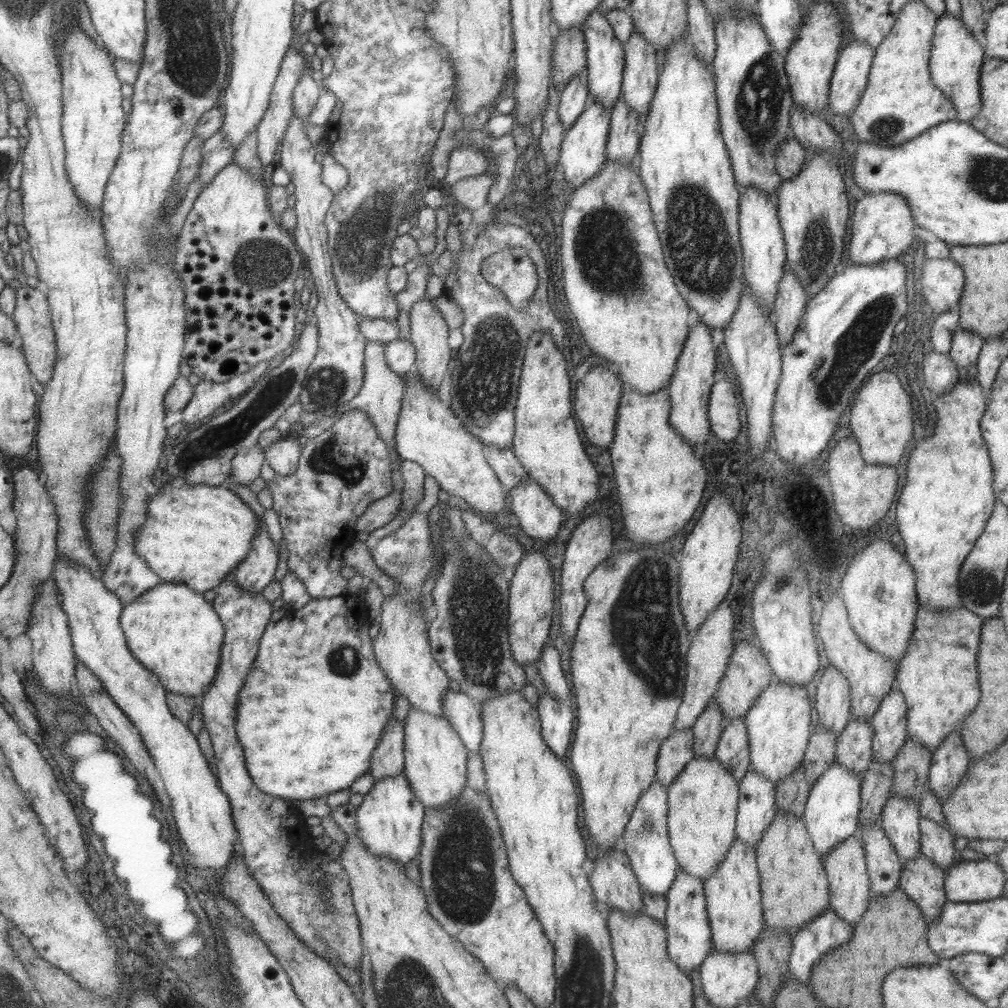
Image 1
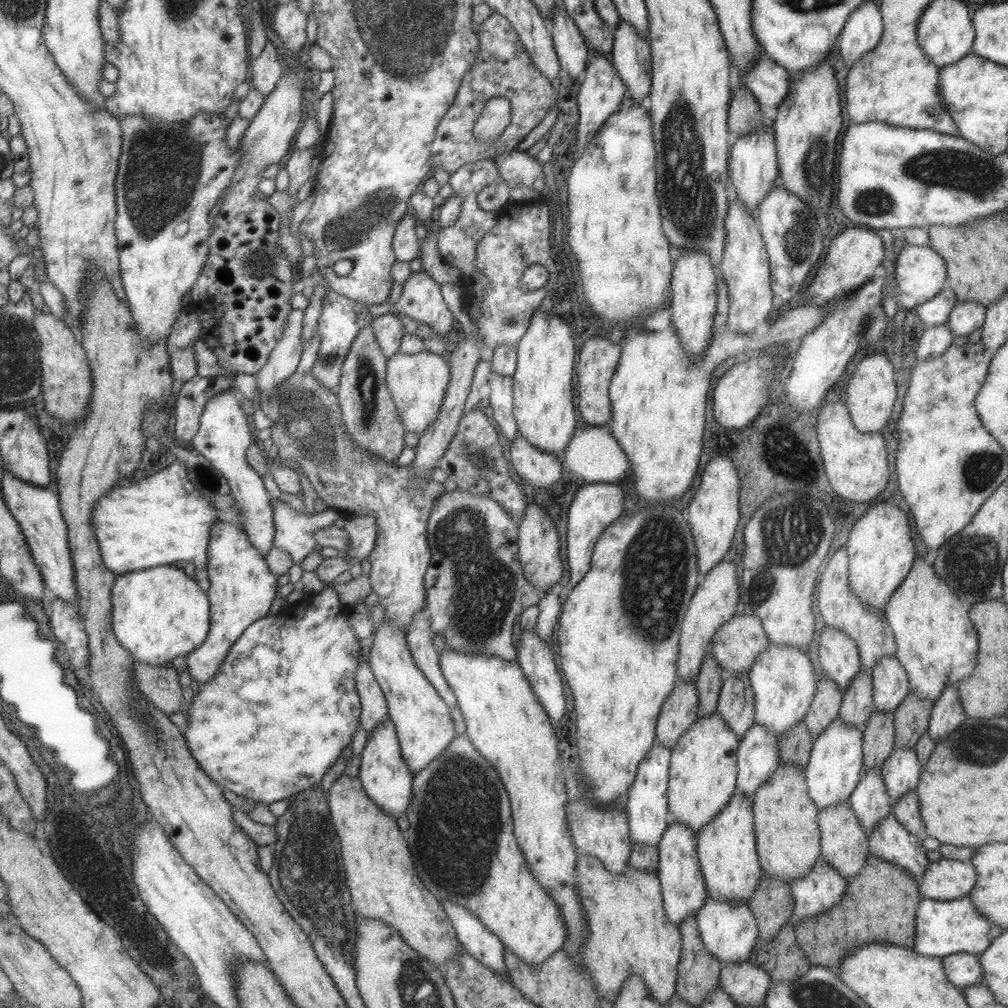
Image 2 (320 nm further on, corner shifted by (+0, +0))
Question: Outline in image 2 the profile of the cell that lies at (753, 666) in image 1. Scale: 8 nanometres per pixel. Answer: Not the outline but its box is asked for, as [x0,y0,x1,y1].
[709,609,768,673]

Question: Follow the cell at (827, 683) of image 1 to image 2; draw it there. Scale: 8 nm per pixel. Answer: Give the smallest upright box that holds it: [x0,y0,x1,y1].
[818,625,861,692]

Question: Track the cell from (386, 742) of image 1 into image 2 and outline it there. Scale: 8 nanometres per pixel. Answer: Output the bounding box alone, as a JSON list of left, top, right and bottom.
[354,652,388,735]

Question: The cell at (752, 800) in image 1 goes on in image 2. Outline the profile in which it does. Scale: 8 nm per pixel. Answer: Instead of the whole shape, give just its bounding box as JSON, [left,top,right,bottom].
[736,723,781,797]

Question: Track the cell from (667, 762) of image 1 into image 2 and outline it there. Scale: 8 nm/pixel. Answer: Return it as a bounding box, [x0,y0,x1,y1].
[656,681,698,749]

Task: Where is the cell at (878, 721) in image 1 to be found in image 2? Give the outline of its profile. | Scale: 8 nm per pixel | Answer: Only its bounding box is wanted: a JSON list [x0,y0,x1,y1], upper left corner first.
[872,655,909,712]

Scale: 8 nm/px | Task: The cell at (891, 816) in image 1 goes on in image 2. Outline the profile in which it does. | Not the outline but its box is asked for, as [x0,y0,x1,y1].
[880,747,921,804]

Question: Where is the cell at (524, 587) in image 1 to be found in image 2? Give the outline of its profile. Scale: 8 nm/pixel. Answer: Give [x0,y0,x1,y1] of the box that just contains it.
[518,502,563,595]

